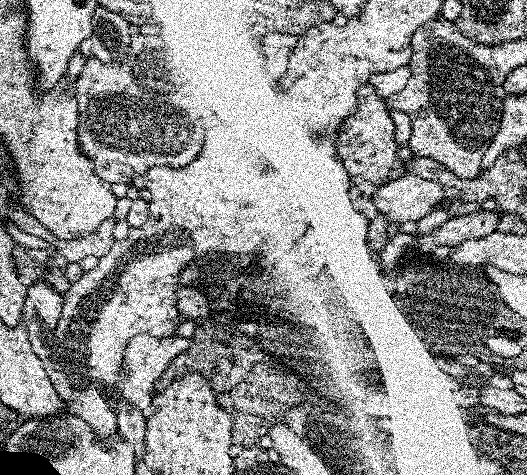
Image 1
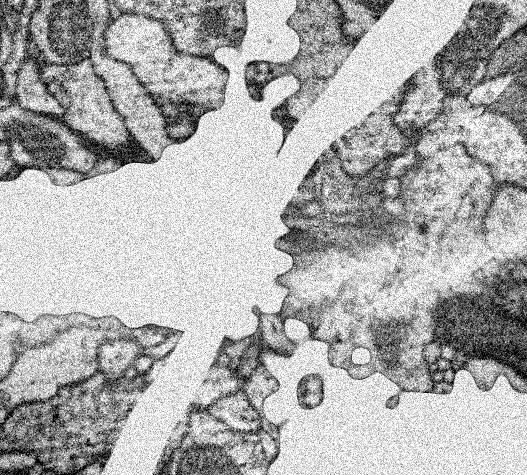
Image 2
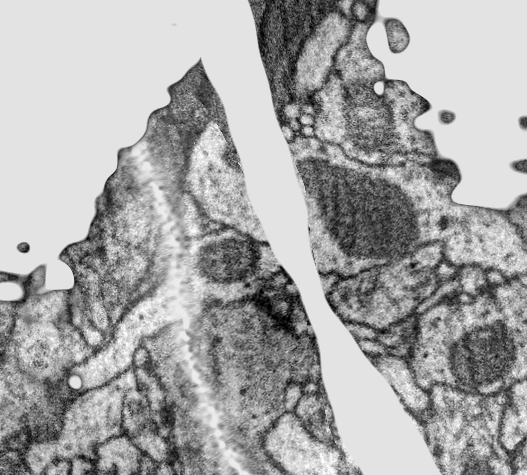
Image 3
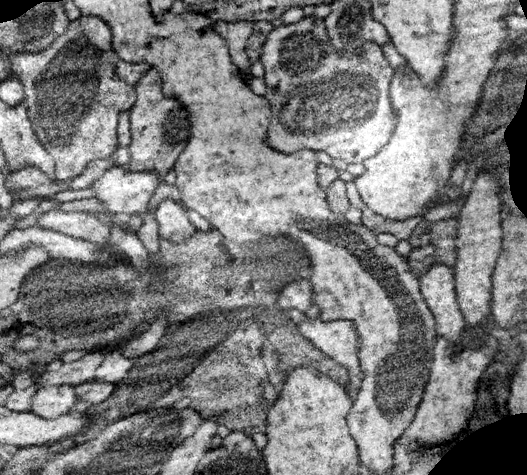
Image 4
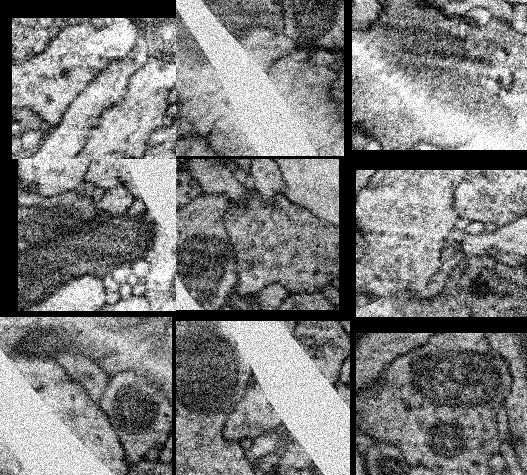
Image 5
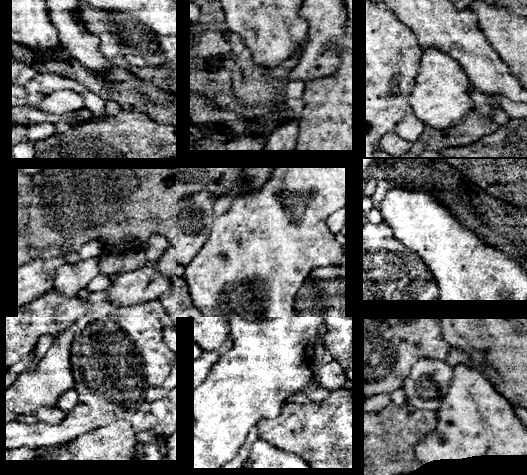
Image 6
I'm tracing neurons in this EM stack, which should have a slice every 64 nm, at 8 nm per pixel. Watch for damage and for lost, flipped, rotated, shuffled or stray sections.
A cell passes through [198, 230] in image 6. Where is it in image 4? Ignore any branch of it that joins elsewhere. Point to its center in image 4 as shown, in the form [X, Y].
[174, 224]

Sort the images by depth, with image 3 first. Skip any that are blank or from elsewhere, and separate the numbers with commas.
3, 5, 2, 6, 1, 4

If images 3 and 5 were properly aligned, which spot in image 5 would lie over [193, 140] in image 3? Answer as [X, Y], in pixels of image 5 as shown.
[165, 242]

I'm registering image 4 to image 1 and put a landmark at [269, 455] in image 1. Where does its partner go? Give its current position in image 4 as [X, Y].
[223, 445]

